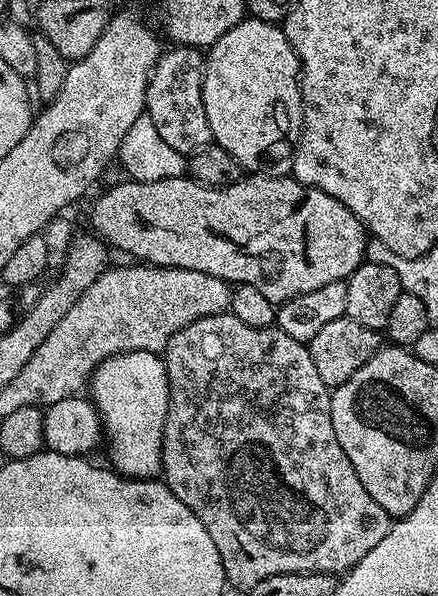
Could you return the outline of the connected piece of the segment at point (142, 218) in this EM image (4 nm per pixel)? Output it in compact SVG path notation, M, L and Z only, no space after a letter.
M183 174L176 178L164 178L156 182L144 182L143 180L123 179L123 184L118 184L115 188L107 190L103 196L98 196L94 200L94 205L90 208L90 224L93 235L107 245L119 248L122 252L127 252L130 258L138 262L145 262L151 266L159 268L187 268L188 270L200 270L200 274L212 274L216 278L225 280L231 285L237 286L241 283L248 286L256 286L264 298L268 298L275 306L284 303L286 300L296 298L300 294L308 294L308 290L320 290L320 286L328 286L328 282L346 280L357 268L366 260L366 246L368 243L368 233L365 225L348 210L336 198L324 194L315 188L309 188L307 184L302 184L294 179L293 175L286 176L258 176L262 174L250 174L238 180L234 184L225 184L222 188L208 188L204 184L189 175Z

